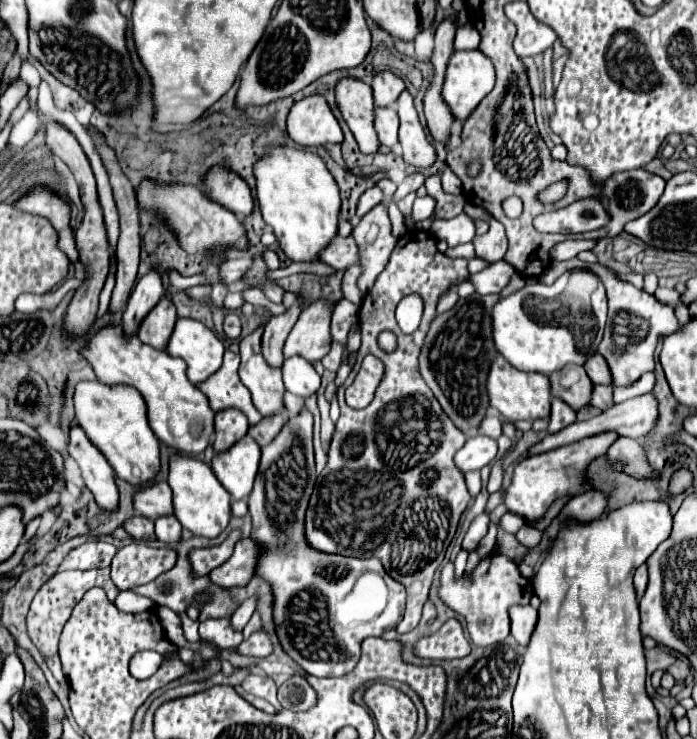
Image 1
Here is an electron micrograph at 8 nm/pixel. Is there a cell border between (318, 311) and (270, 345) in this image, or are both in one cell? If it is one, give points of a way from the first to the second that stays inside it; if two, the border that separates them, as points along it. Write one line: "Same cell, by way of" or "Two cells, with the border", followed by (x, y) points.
Two cells, with the border (284, 359), (282, 351), (287, 336), (293, 329), (302, 310)

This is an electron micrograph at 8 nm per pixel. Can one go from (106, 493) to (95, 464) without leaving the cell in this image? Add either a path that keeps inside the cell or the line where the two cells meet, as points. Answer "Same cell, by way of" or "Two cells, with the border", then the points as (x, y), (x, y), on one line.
Same cell, by way of (98, 479)

